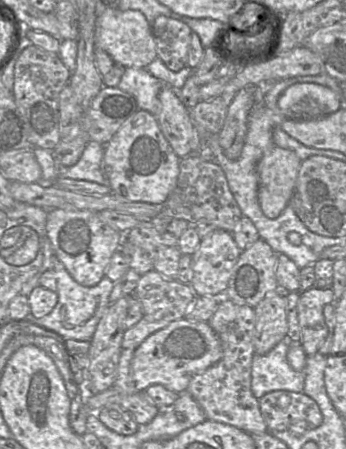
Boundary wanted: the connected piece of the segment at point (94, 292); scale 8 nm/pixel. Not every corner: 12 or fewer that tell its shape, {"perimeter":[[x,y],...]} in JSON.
{"perimeter":[[45,238],[43,273],[29,296],[47,270],[57,273],[58,302],[34,322],[65,340],[90,341],[110,305],[114,282],[77,283]]}

